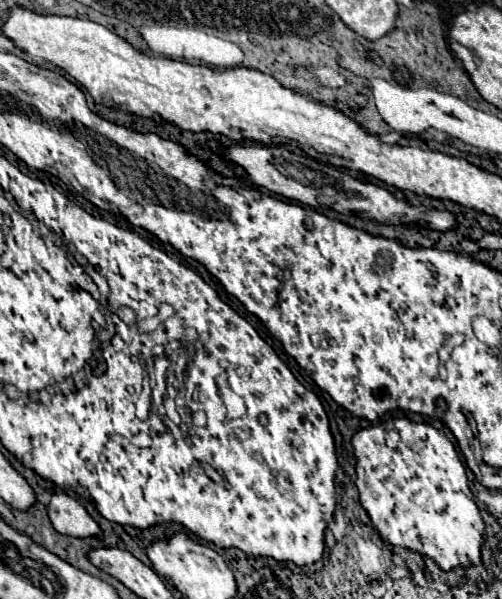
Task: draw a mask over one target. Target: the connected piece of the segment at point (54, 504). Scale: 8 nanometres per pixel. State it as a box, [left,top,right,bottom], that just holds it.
[46,491,100,537]

